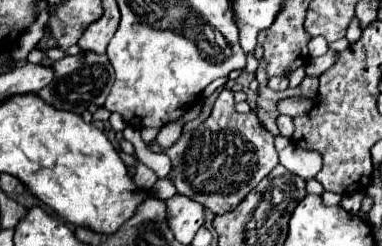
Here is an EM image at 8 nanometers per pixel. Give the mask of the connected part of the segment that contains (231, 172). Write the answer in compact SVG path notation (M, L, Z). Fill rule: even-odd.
M223 89L219 93L209 119L195 131L183 133L167 149L157 141L151 141L149 151L169 155L173 163L169 179L173 181L173 185L177 185L177 193L193 197L215 215L223 215L235 209L245 199L245 195L253 191L257 183L279 163L273 135L263 131L253 111L243 115L235 111L233 91L229 89Z

